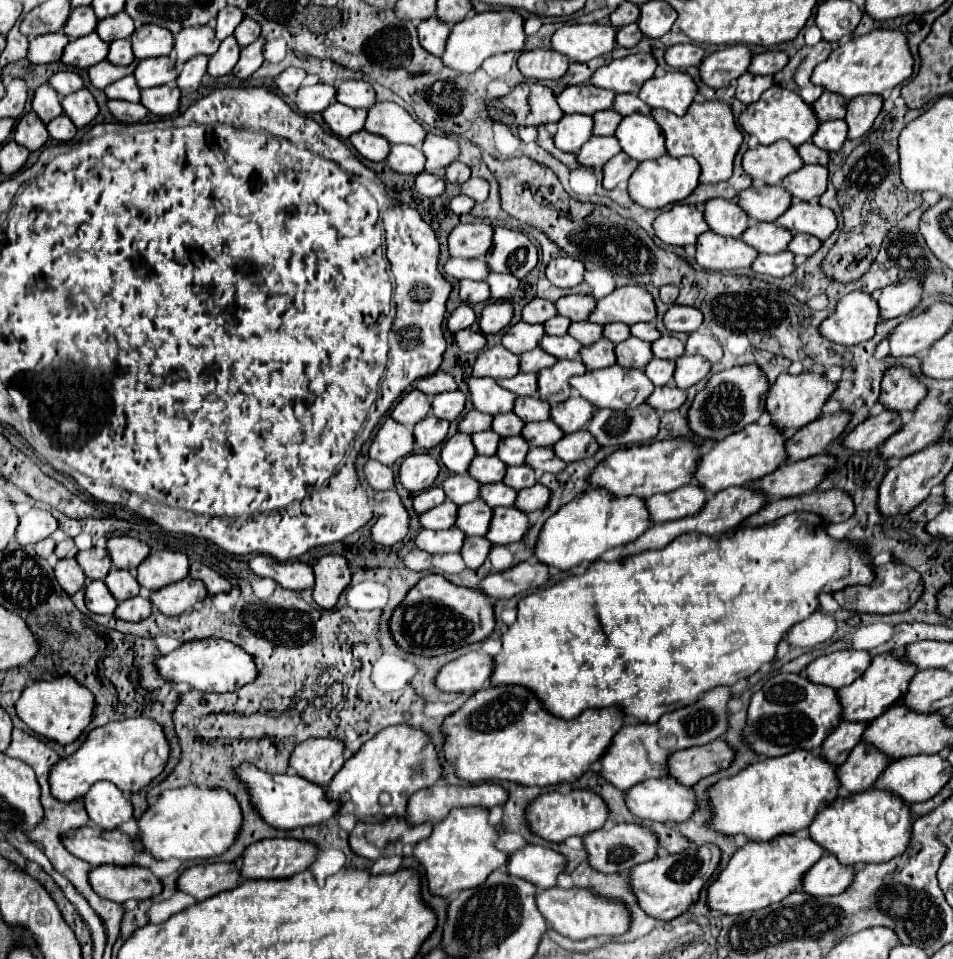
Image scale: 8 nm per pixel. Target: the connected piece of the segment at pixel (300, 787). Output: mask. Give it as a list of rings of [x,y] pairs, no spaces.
[[[243,762],[235,768],[235,776],[245,784],[249,802],[253,804],[255,812],[261,816],[265,824],[269,824],[275,830],[293,830],[299,826],[315,826],[323,820],[329,820],[337,812],[337,804],[327,802],[325,790],[317,788],[315,784],[309,784],[307,780],[301,780],[301,776],[293,776],[293,772],[287,774],[267,774],[261,772],[257,766]]]

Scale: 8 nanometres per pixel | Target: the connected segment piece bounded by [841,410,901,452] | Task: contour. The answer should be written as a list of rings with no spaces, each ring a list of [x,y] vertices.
[[[883,410],[879,416],[867,418],[863,424],[853,428],[841,444],[855,452],[867,452],[877,450],[891,434],[895,434],[901,428],[901,416],[897,412]]]

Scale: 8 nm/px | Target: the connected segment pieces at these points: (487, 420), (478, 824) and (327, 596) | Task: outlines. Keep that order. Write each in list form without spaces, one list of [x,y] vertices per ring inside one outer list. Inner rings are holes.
[[[469,410],[465,414],[465,418],[459,422],[459,432],[465,432],[465,434],[475,434],[475,432],[483,432],[483,430],[489,430],[489,424],[491,424],[491,416],[485,416],[483,412],[477,412],[477,410]]]
[[[453,808],[441,824],[433,824],[431,836],[413,848],[413,858],[423,866],[431,894],[447,898],[483,884],[493,870],[505,866],[507,854],[495,848],[499,830],[487,822],[487,816],[489,812],[485,812],[485,808]]]
[[[327,554],[313,564],[313,572],[313,600],[319,608],[331,610],[337,604],[337,598],[343,588],[351,582],[351,570],[347,566],[347,560],[339,554]]]

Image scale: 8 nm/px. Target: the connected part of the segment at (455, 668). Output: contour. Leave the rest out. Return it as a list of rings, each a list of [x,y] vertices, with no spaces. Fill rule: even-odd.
[[[477,652],[459,656],[447,662],[435,676],[435,686],[441,692],[463,694],[467,690],[483,690],[493,672],[493,658]]]

